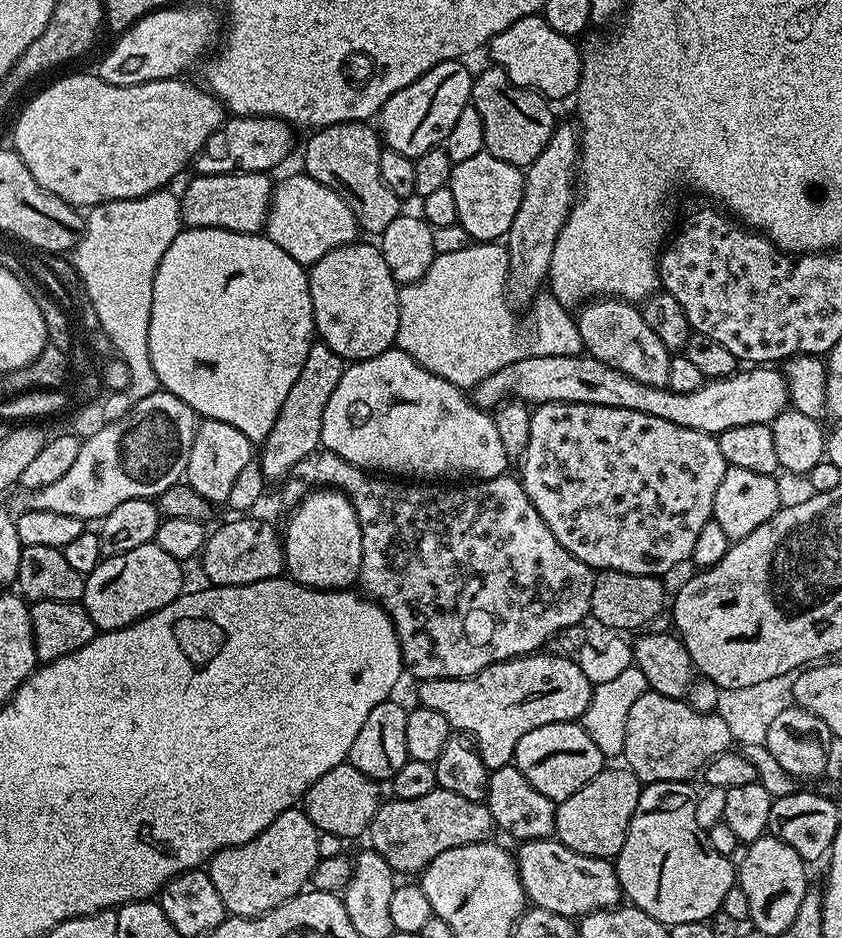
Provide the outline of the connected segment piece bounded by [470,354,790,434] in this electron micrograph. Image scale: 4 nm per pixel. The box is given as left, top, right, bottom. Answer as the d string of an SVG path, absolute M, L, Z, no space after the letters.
M550 354L510 362L510 366L502 366L498 374L490 374L490 378L478 382L470 392L472 403L485 410L495 410L513 398L529 406L566 402L638 410L638 414L666 418L666 422L674 422L674 426L719 434L734 426L771 425L774 417L789 407L790 389L779 367L748 366L737 371L735 376L708 380L698 390L694 390L694 394L680 394L670 391L667 386L646 386L646 382L638 382L622 374L622 370L606 366L606 362L598 362L598 358L587 354Z

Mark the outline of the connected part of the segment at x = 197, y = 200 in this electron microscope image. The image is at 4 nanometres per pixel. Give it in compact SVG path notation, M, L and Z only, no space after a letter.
M227 172L217 176L193 175L180 197L180 218L190 228L225 228L231 232L259 233L268 223L273 177L267 172Z

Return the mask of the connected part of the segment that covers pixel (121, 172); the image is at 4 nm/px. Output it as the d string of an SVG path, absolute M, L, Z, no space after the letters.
M99 75L92 76L64 76L61 80L53 82L49 88L44 88L24 109L20 112L20 117L16 120L16 129L12 132L14 151L22 158L22 162L34 174L34 182L42 186L50 194L62 198L66 203L71 204L77 210L91 210L99 204L114 202L115 200L129 200L130 198L142 198L151 192L159 192L167 189L168 184L184 167L191 165L195 161L196 155L206 146L206 140L214 130L221 128L226 123L226 109L221 104L220 99L207 87L199 86L195 88L192 84L187 84L187 79L173 78L170 80L155 80L145 84L131 84L130 86L118 86L117 84L107 84L101 80Z

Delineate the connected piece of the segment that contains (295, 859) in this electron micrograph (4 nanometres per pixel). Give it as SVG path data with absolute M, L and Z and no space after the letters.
M303 807L287 808L262 834L250 842L224 848L207 861L206 871L214 890L222 897L225 913L233 916L261 916L294 898L309 887L322 855L322 833L310 822Z

